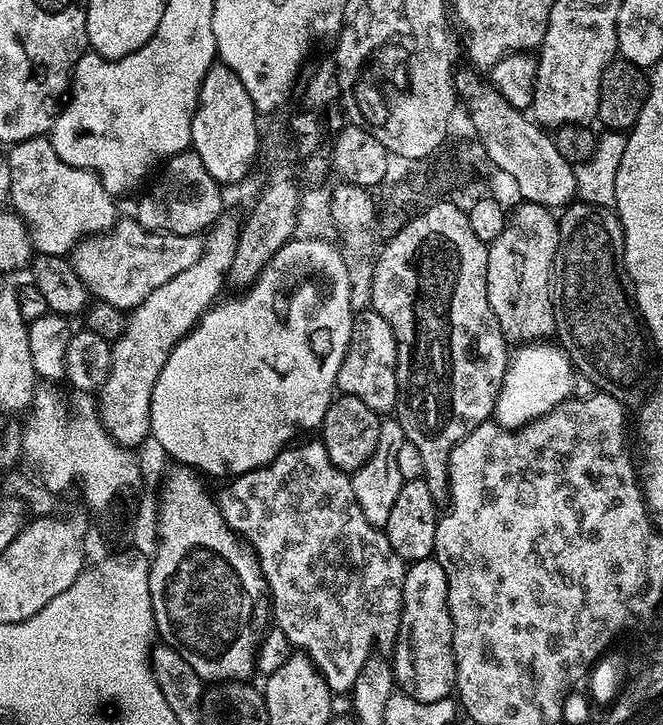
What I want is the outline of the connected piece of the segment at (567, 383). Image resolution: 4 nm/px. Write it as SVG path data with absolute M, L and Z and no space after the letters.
M528 344L521 347L509 361L503 378L499 397L496 400L495 421L504 428L520 428L531 420L553 409L573 392L576 372L568 354L551 344Z

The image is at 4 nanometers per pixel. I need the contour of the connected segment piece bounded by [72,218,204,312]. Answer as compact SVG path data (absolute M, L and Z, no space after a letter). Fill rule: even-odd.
M119 219L112 228L85 237L75 249L72 260L81 285L96 296L101 303L114 305L123 312L135 309L156 288L190 268L200 258L203 241L199 235L184 236L145 229L137 219ZM108 244L116 256L108 256ZM100 247L104 252L100 252ZM96 248L96 252L88 252Z

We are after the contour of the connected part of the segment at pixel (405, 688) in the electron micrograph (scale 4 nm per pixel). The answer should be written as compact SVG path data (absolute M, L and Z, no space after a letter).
M434 558L413 560L407 565L400 610L400 627L394 641L396 653L390 656L399 691L418 702L449 699L456 687L456 655L452 649L448 579L446 570Z

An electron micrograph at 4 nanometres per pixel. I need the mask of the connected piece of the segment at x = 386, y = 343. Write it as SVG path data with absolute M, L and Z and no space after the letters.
M371 310L355 313L349 348L342 358L336 387L343 395L358 398L358 402L366 402L370 410L381 414L397 407L400 387L396 377L396 339L390 322L386 322L382 314Z

